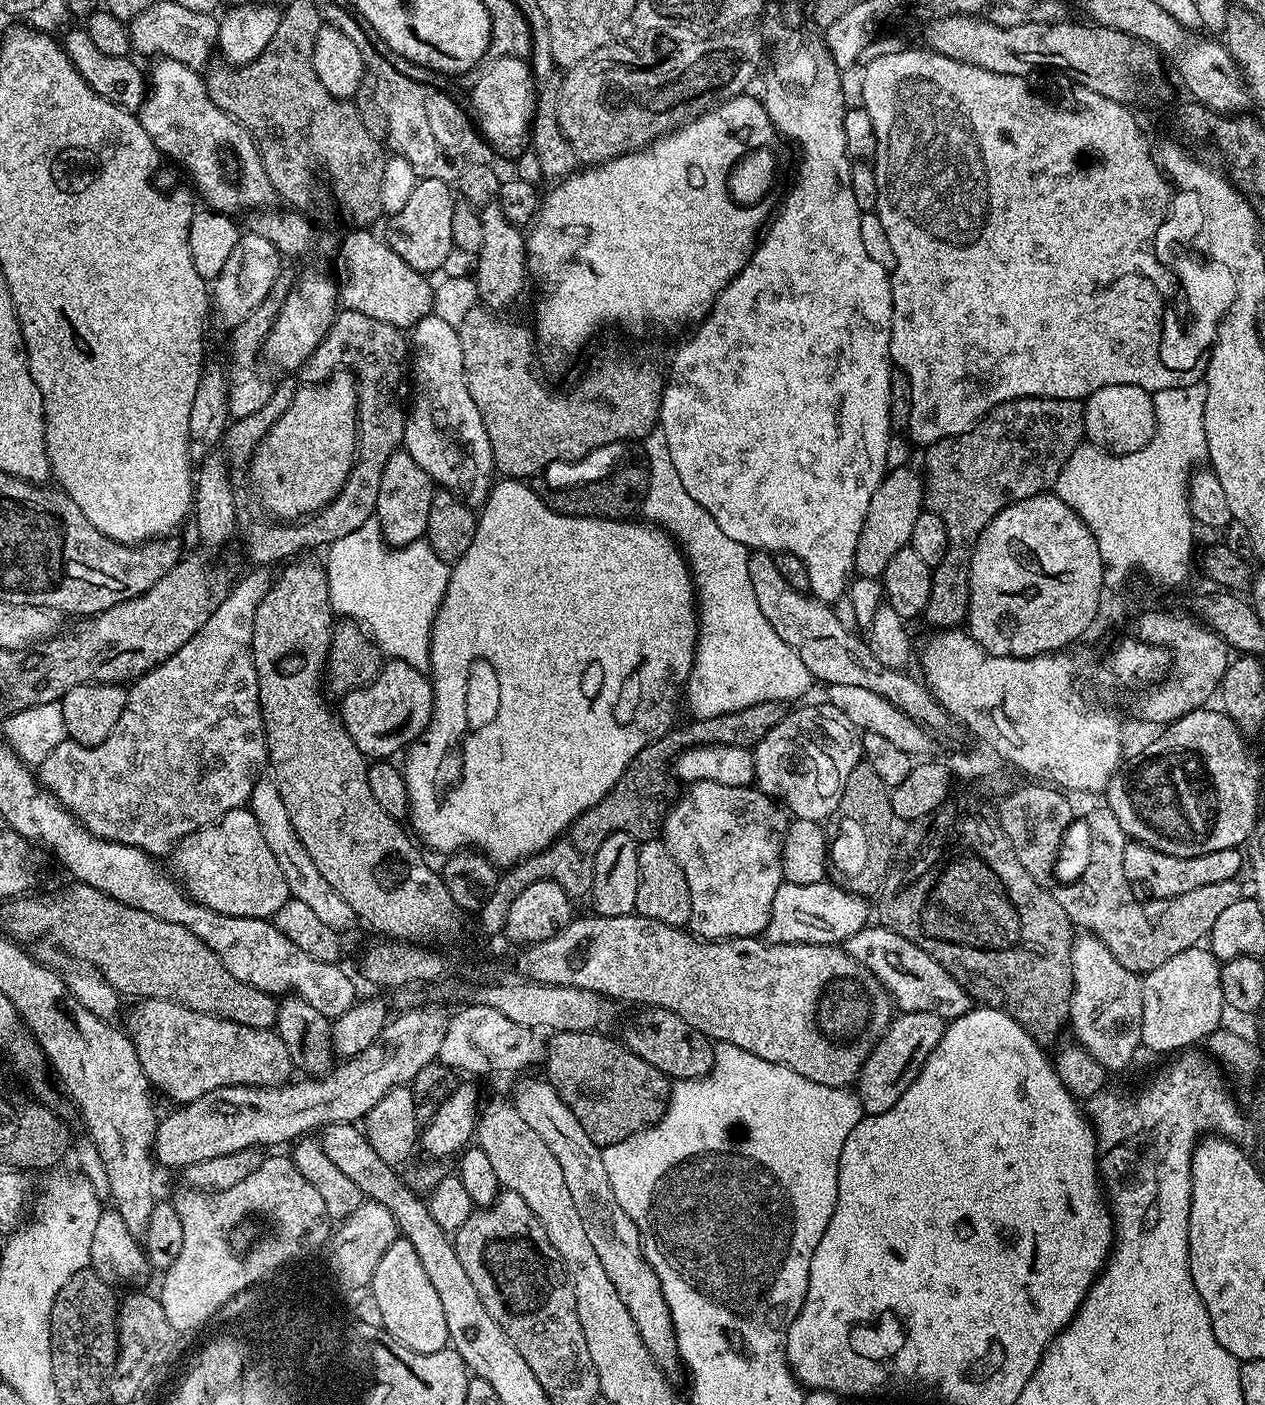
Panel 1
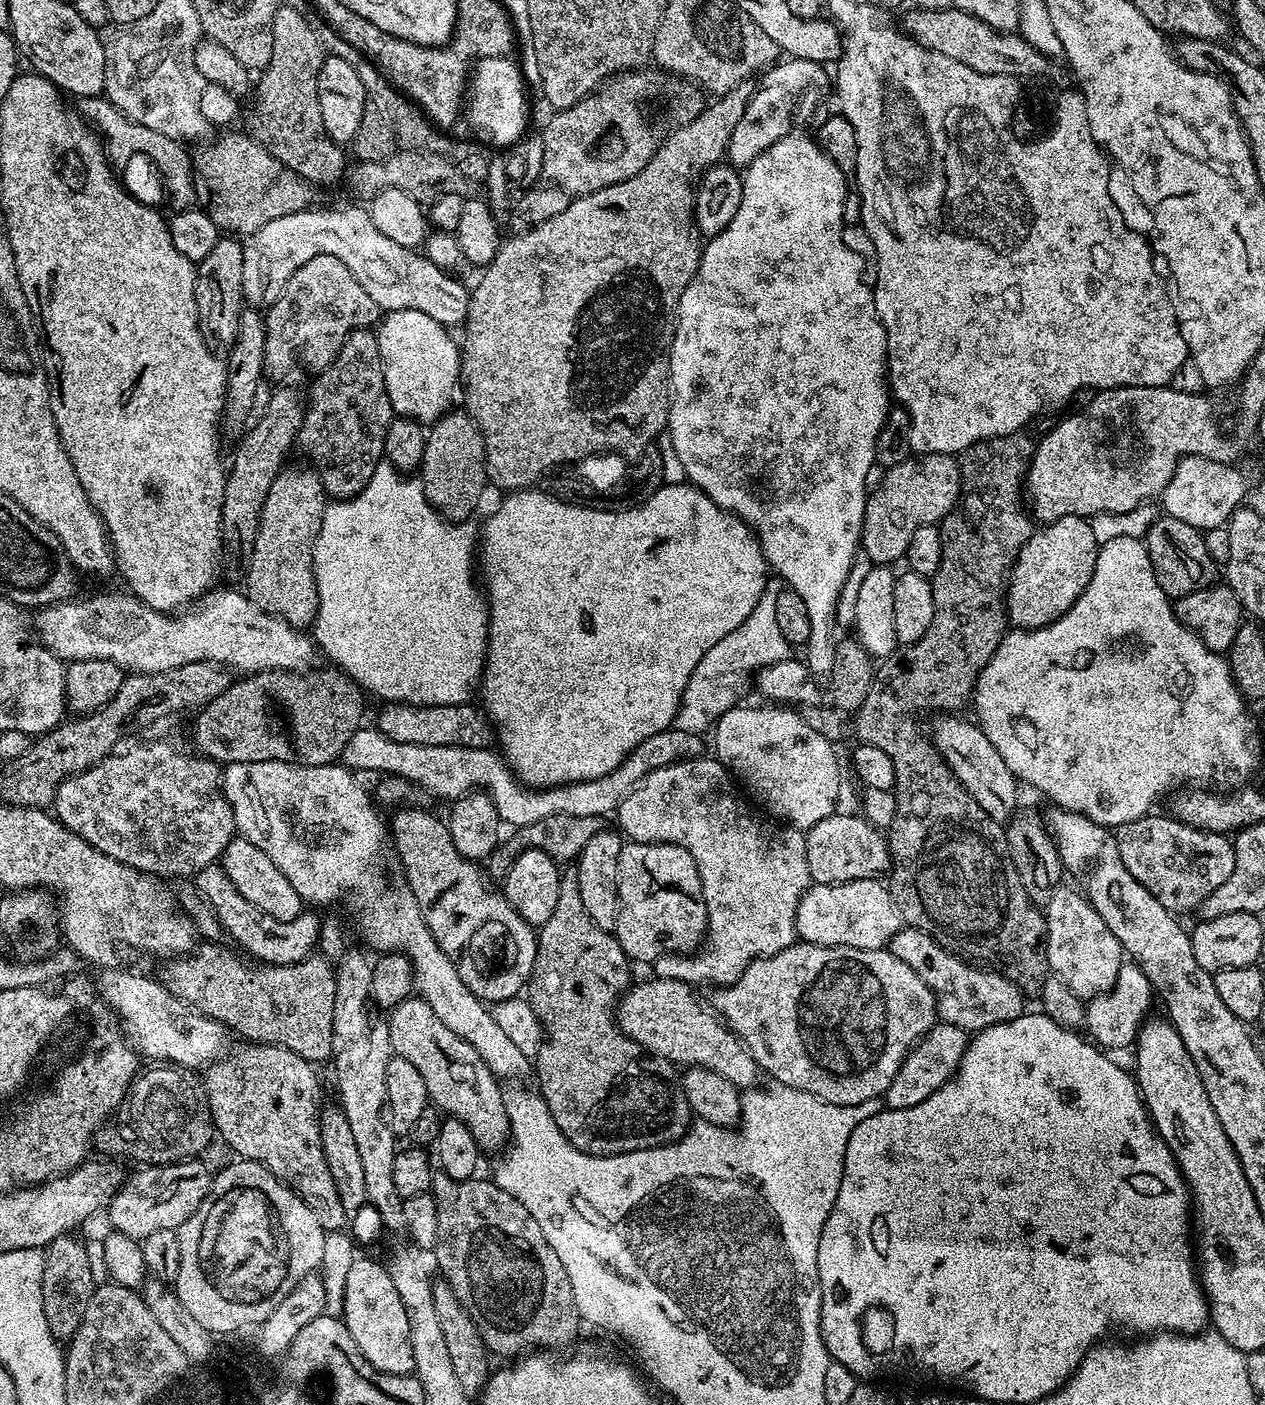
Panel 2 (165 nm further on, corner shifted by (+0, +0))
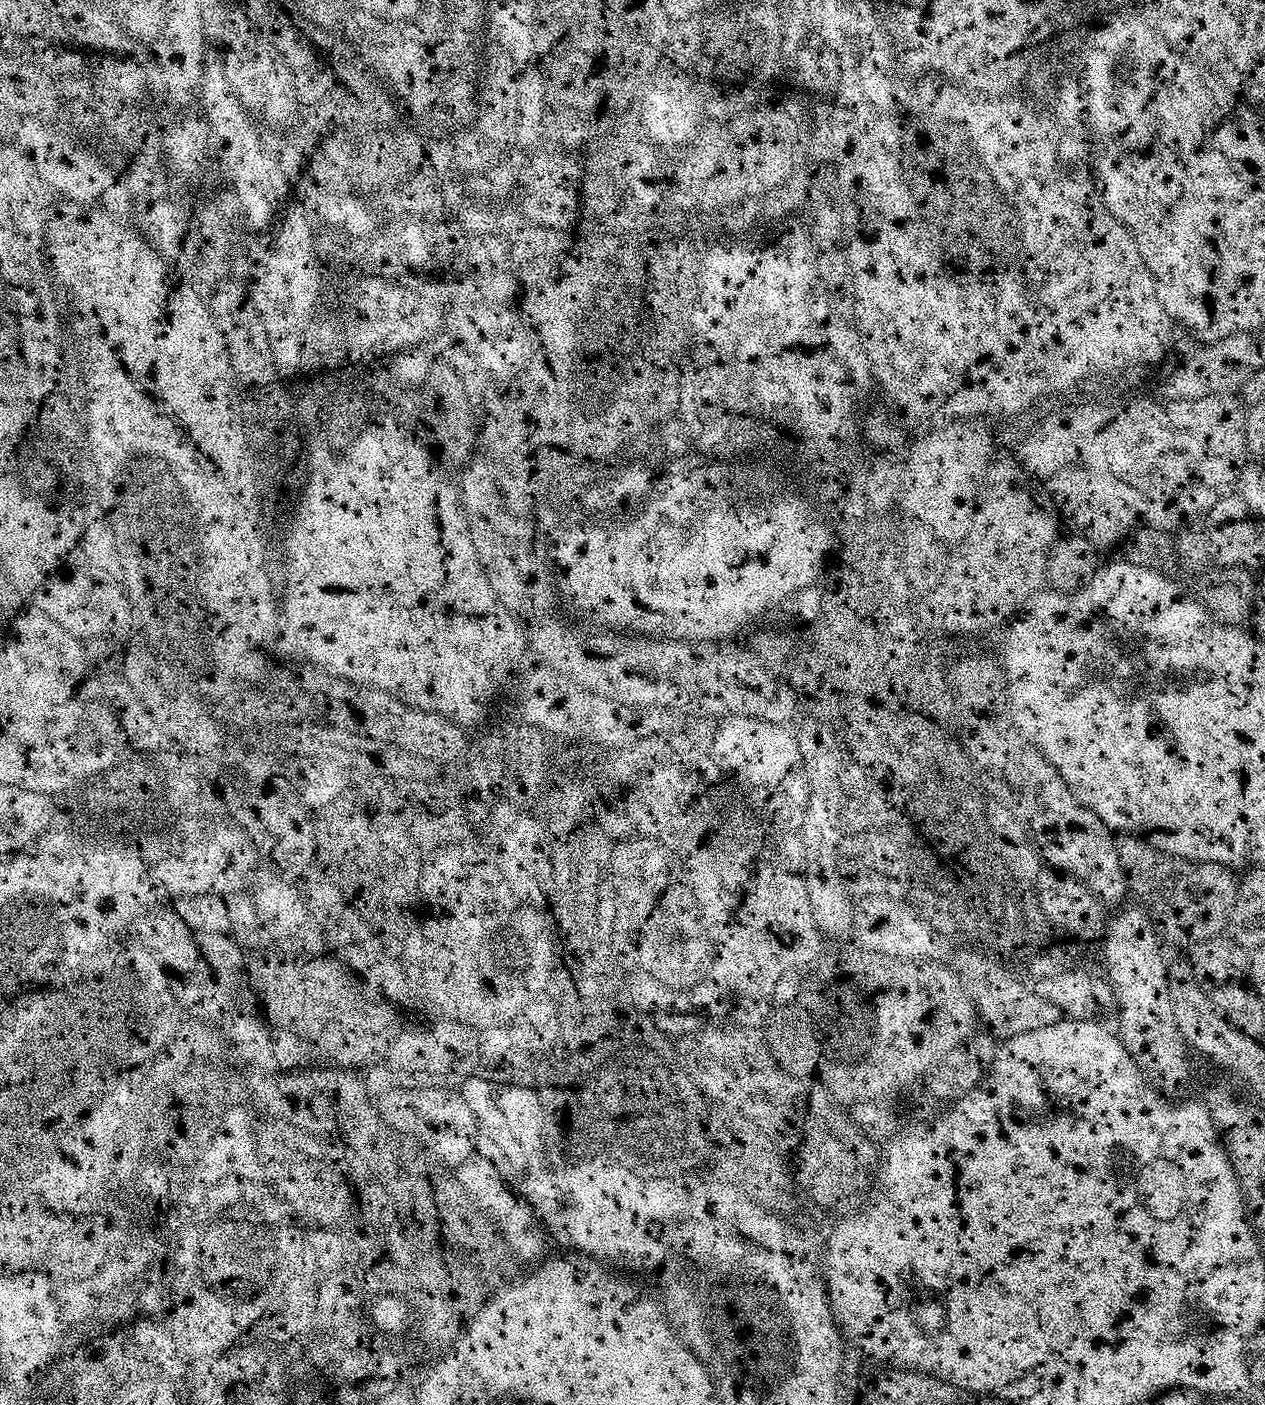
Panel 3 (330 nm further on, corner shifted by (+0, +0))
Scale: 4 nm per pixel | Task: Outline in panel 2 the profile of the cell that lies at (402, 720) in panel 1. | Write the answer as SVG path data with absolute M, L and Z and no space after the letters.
M392 702L381 710L378 727L382 734L394 738L394 742L410 742L414 746L489 747L494 740L494 729L485 713L479 707L472 707L471 703L467 703L423 708L417 704Z

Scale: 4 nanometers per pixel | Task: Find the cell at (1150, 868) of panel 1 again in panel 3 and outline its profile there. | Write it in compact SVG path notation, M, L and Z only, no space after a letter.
M1134 832L1117 835L1116 845L1122 870L1128 876L1131 895L1148 909L1165 941L1191 946L1221 935L1231 925L1234 902L1240 889L1240 880L1233 869L1225 864L1166 854Z

